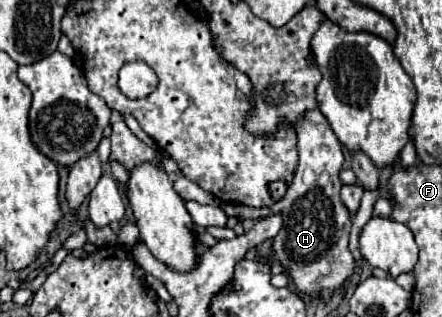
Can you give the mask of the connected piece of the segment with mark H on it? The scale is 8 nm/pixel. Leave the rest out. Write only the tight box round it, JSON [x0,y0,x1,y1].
[271,111,355,297]

